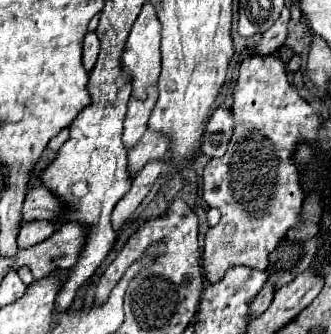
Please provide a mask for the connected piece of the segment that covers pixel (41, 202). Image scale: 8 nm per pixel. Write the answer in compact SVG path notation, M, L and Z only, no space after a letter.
M45 186L31 188L21 208L21 222L31 220L57 220L65 212L59 198L55 198Z

